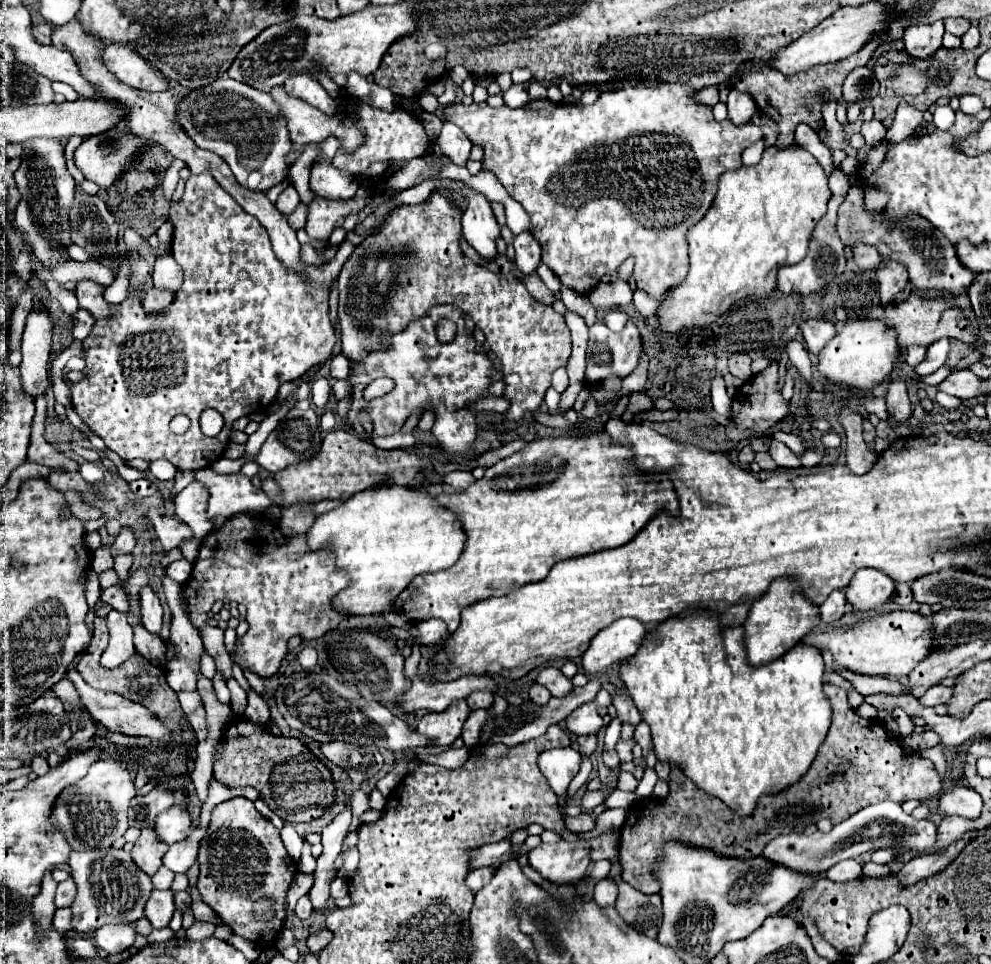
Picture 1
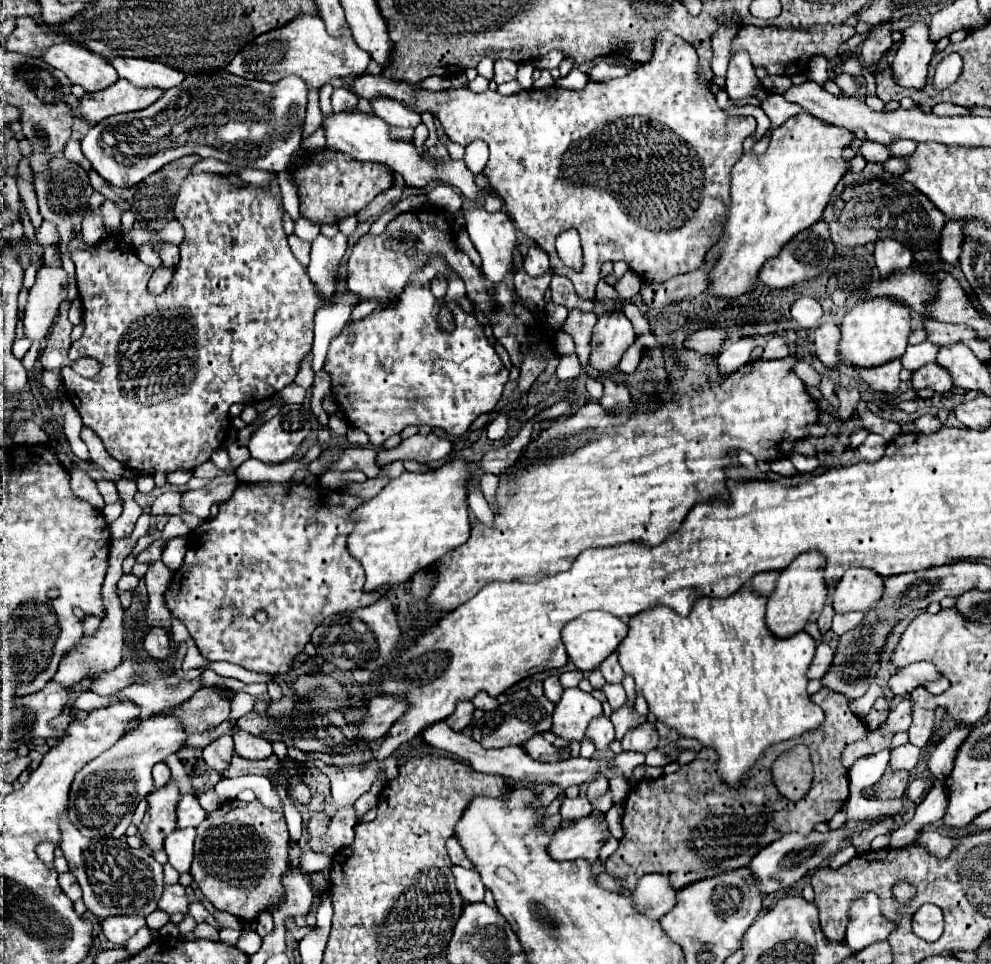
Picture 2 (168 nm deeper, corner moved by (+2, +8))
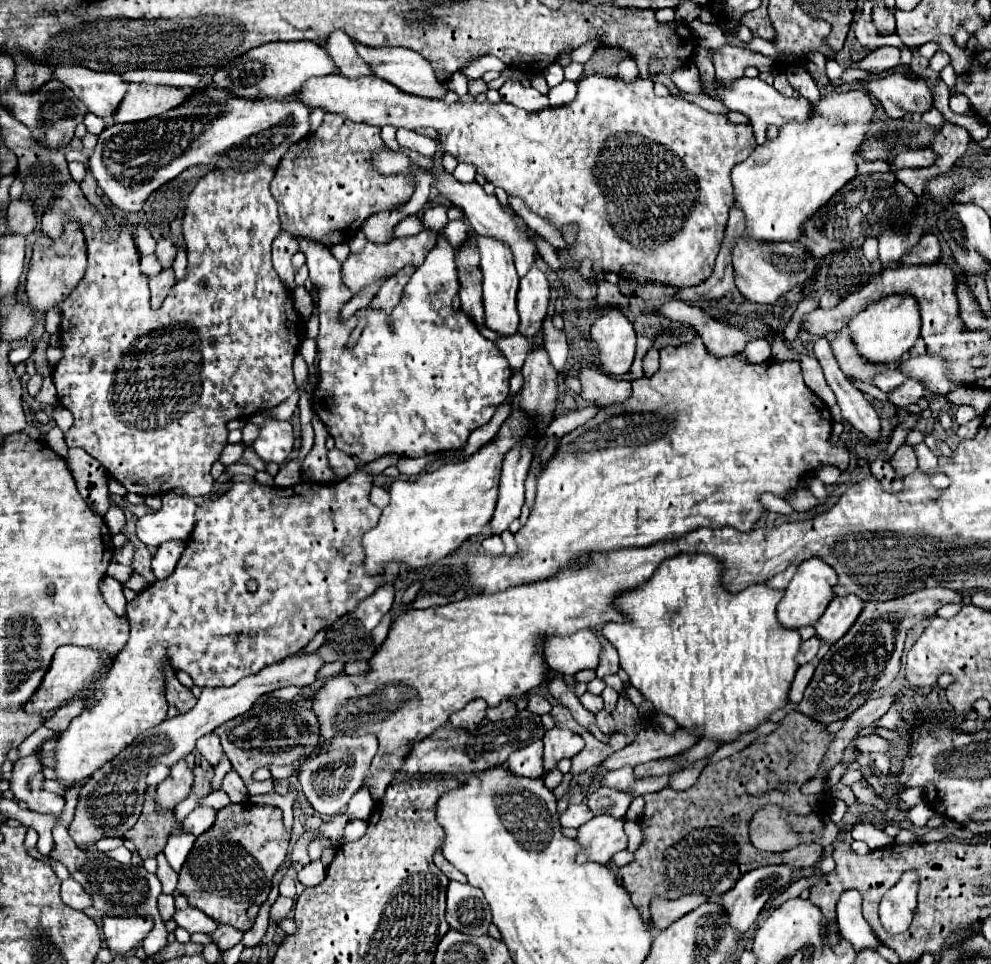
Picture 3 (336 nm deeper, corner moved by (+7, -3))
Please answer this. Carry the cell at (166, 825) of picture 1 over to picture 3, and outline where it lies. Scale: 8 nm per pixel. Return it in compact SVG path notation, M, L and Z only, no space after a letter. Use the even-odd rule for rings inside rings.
M195 808L185 820L183 820L183 832L189 832L189 834L203 834L205 830L211 828L215 820L215 810L213 808Z

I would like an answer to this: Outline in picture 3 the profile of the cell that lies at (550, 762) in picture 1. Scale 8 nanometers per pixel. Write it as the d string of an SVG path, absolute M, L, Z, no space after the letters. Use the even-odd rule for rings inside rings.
M535 740L533 744L525 746L523 750L515 750L509 760L509 770L517 776L527 776L527 778L543 778L545 768L543 768L543 742Z

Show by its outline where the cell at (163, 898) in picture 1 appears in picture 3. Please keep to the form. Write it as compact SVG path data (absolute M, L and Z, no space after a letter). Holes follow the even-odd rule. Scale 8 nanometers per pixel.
M189 906L185 910L175 910L173 920L177 922L177 926L185 928L189 934L193 934L193 932L207 932L209 934L219 926L213 918L209 918L207 914L203 914L201 910L197 910L193 906Z

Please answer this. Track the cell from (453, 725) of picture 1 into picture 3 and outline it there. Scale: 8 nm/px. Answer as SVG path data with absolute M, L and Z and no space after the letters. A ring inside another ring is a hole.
M471 700L463 710L455 712L449 722L451 726L457 726L457 728L467 728L467 730L475 730L481 720L485 718L485 708L487 704L483 700Z

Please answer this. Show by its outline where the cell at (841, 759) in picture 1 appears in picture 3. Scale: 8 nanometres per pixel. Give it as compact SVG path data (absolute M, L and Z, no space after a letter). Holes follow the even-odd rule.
M791 710L779 722L777 730L759 736L745 750L729 756L727 764L725 760L707 764L689 790L673 792L665 788L645 794L645 810L639 818L643 842L635 850L633 862L617 870L619 884L629 892L643 920L649 924L649 902L655 894L667 898L679 898L683 894L719 898L729 892L745 872L759 868L759 864L791 864L795 868L815 866L823 856L819 844L799 844L777 854L761 852L749 840L749 822L753 814L767 804L777 804L797 816L829 816L833 802L811 794L805 796L799 792L799 786L817 776L833 738L835 734L827 730L827 724ZM727 772L737 772L729 784Z

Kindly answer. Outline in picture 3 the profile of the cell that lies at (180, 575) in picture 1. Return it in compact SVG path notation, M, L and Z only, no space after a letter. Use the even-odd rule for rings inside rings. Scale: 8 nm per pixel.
M171 540L171 542L165 542L157 548L153 562L151 562L151 568L153 568L153 574L157 576L157 580L163 580L169 574L173 574L183 550L185 550L183 540Z

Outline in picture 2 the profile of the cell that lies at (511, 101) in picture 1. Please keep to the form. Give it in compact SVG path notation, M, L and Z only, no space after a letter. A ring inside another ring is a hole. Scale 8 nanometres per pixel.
M526 61L526 63L520 63L518 67L518 83L524 87L524 89L530 89L532 87L532 71L534 71L534 63L532 61Z

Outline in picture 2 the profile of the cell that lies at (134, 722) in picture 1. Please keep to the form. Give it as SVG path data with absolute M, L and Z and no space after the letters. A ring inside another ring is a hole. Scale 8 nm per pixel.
M206 687L194 693L192 699L174 707L174 717L186 723L186 733L204 733L210 727L218 727L228 719L232 699L220 689Z

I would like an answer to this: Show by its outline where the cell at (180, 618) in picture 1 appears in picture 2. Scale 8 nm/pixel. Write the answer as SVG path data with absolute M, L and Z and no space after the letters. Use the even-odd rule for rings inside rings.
M220 661L220 663L210 663L210 669L222 677L238 679L242 683L268 683L274 679L274 675L268 673L250 673L246 669L242 669L239 665Z

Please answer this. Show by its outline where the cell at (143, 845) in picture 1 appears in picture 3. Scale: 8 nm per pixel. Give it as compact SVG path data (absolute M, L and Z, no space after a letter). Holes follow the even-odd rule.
M185 760L171 766L171 774L155 790L155 802L163 812L173 812L181 800L185 800L193 786L193 774Z

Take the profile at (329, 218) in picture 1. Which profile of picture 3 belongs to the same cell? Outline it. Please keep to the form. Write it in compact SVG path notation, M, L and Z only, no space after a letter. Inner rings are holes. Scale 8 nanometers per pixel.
M327 112L315 134L289 148L271 182L283 230L333 246L349 242L371 214L405 204L413 194L415 182L401 174L381 176L369 166L371 152L383 146L379 128L349 122L341 114Z

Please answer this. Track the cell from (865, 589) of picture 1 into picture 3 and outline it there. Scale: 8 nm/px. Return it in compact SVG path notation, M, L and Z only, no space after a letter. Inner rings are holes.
M855 594L849 596L835 596L827 610L823 612L823 616L815 622L815 630L817 636L823 642L837 642L841 636L847 634L847 630L853 626L853 622L857 620L857 616L863 610L863 600Z

